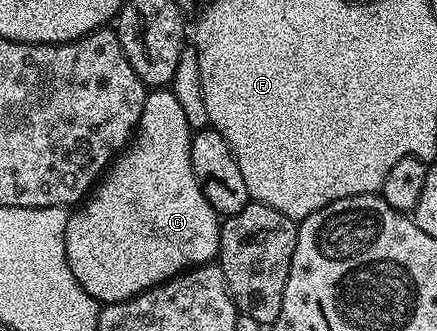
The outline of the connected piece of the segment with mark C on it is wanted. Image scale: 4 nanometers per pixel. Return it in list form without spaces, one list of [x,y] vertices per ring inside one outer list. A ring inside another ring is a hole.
[[[153,88],[144,98],[142,115],[139,123],[136,124],[136,134],[130,144],[115,158],[114,164],[107,170],[103,180],[91,190],[86,203],[81,204],[69,216],[68,226],[66,227],[66,255],[68,256],[68,262],[74,271],[74,279],[78,279],[80,286],[90,296],[96,298],[97,302],[128,301],[136,294],[144,292],[145,289],[150,289],[154,285],[161,285],[163,281],[168,281],[170,278],[175,277],[177,273],[217,260],[220,251],[220,227],[222,221],[217,214],[216,207],[209,203],[207,195],[204,194],[204,186],[196,178],[196,167],[192,156],[193,136],[193,129],[187,123],[185,112],[182,111],[182,106],[178,103],[178,99],[175,98],[171,88]]]

